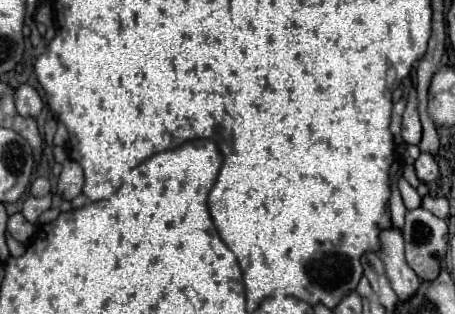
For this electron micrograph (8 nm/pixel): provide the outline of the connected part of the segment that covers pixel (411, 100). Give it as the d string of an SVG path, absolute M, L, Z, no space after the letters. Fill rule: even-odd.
M416 89L410 91L408 95L408 103L406 103L406 111L404 111L404 119L402 119L402 139L406 143L420 143L422 139L422 125L418 119L418 109L416 109L418 101L416 101Z

